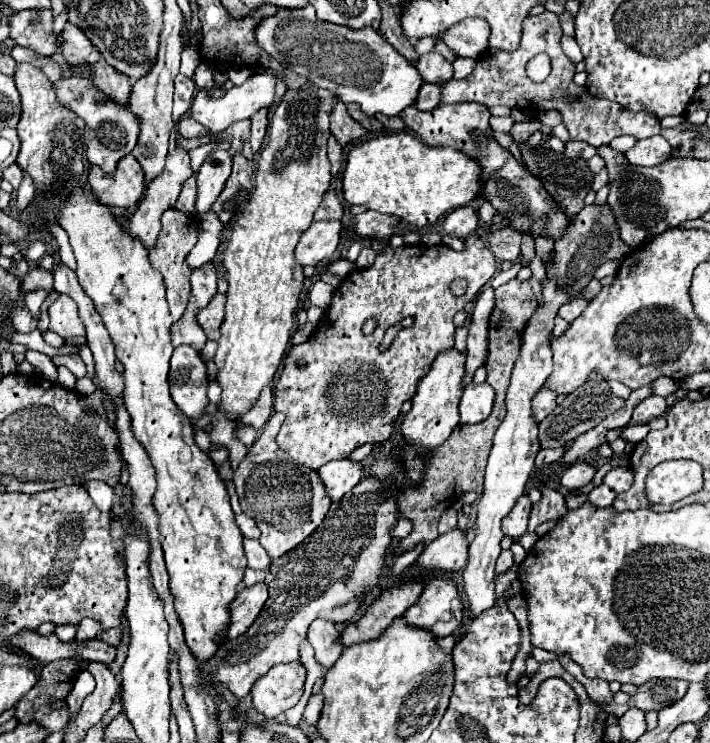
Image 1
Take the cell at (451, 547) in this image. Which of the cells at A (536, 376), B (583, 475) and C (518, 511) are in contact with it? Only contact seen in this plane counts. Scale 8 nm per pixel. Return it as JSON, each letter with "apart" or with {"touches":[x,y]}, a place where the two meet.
{"A":{"touches":[467,555]},"B":"apart","C":"apart"}

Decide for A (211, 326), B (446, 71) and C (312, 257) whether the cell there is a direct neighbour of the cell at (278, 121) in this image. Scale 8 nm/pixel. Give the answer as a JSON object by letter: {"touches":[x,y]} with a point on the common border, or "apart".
{"A":{"touches":[223,316]},"B":"apart","C":{"touches":[297,243]}}

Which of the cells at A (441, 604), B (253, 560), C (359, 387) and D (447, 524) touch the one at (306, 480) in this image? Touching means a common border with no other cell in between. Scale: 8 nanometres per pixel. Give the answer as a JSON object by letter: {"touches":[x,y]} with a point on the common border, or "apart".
{"A":"apart","B":{"touches":[264,549]},"C":{"touches":[283,449]},"D":"apart"}

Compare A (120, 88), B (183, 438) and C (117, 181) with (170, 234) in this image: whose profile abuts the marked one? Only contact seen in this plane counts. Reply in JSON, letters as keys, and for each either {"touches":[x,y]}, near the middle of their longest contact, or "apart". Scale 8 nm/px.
{"A":"apart","B":{"touches":[164,285]},"C":"apart"}

